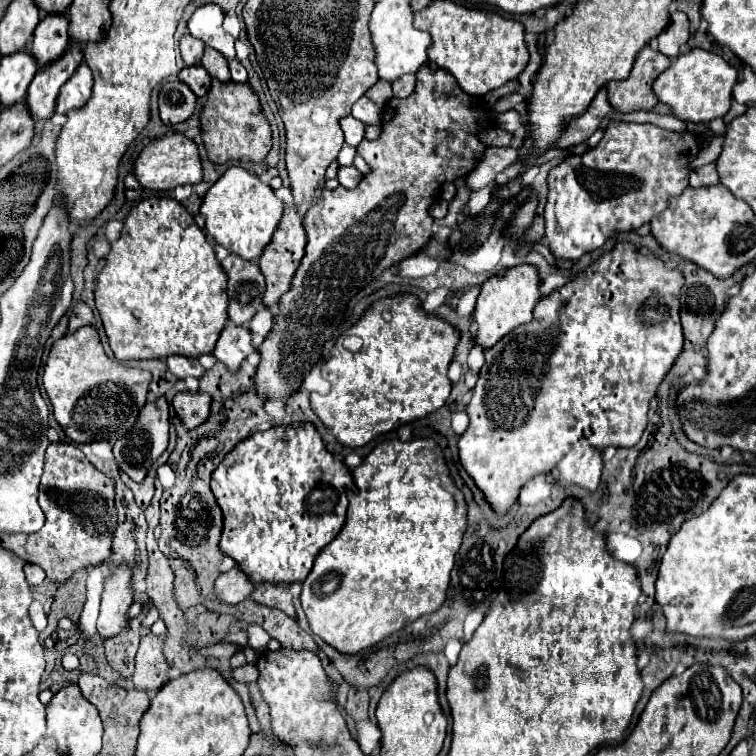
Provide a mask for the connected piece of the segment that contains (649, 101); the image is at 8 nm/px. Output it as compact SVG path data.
M650 46L638 54L634 68L628 80L622 82L608 82L608 102L616 112L630 114L630 112L650 112L656 108L658 98L652 92L652 84L662 70L668 68L668 58Z

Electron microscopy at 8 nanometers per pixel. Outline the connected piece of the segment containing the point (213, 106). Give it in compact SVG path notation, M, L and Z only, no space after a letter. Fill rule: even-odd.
M212 80L212 88L206 94L206 104L200 112L200 130L208 160L212 164L224 164L230 160L262 162L272 146L270 124L262 114L258 96L248 84Z

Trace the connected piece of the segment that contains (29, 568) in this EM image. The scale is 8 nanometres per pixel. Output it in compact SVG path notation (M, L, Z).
M26 564L24 572L26 572L26 580L28 580L30 586L40 586L44 582L44 578L46 578L44 570L40 566L34 566L34 564Z

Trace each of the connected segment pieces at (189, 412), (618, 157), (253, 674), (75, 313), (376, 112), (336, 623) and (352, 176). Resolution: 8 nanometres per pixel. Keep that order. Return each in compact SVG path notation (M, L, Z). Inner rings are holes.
M180 392L174 396L172 406L182 420L182 424L192 430L200 424L204 424L210 416L210 394L204 392Z
M610 122L604 138L580 156L570 156L550 170L548 176L548 202L544 208L546 240L548 248L556 258L580 260L586 252L592 252L614 234L628 232L658 216L666 206L670 196L680 196L688 188L688 162L698 154L700 138L690 132L668 132L654 124L634 124L634 122Z
M246 664L233 670L233 677L242 683L256 681L259 676L258 669L252 664Z
M76 302L72 306L72 316L68 324L68 332L76 332L80 326L88 326L92 322L92 310L84 302Z
M362 96L354 106L352 106L352 116L364 124L380 124L382 110L366 96Z
M388 440L378 444L364 460L358 468L352 470L352 478L354 484L358 486L358 494L356 494L356 504L348 506L348 514L346 514L346 522L340 530L340 534L334 538L332 544L328 544L324 550L320 550L320 554L314 558L314 568L308 574L308 578L302 584L302 608L306 612L306 618L310 622L310 628L316 636L320 636L326 644L334 646L336 650L340 650L342 654L356 654L368 646L374 646L376 642L388 638L390 634L398 632L400 628L404 628L406 624L412 624L416 618L424 616L424 614L432 614L436 612L444 598L446 598L446 590L448 590L448 582L450 582L450 570L454 566L454 556L462 544L462 536L466 530L466 502L462 492L454 486L442 450L440 446L432 440L410 440L410 442L400 442L400 440Z
M340 166L338 168L338 182L346 188L354 188L360 180L362 180L362 174L354 168L354 166Z

